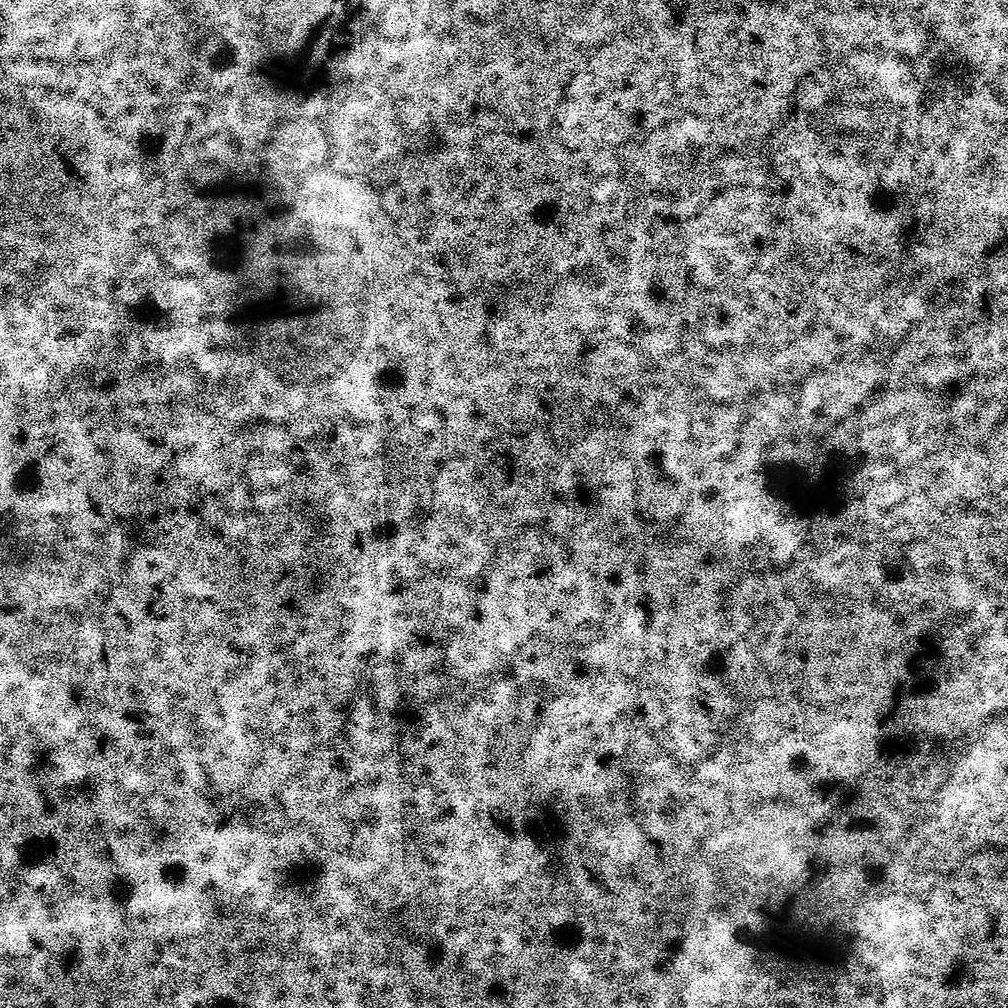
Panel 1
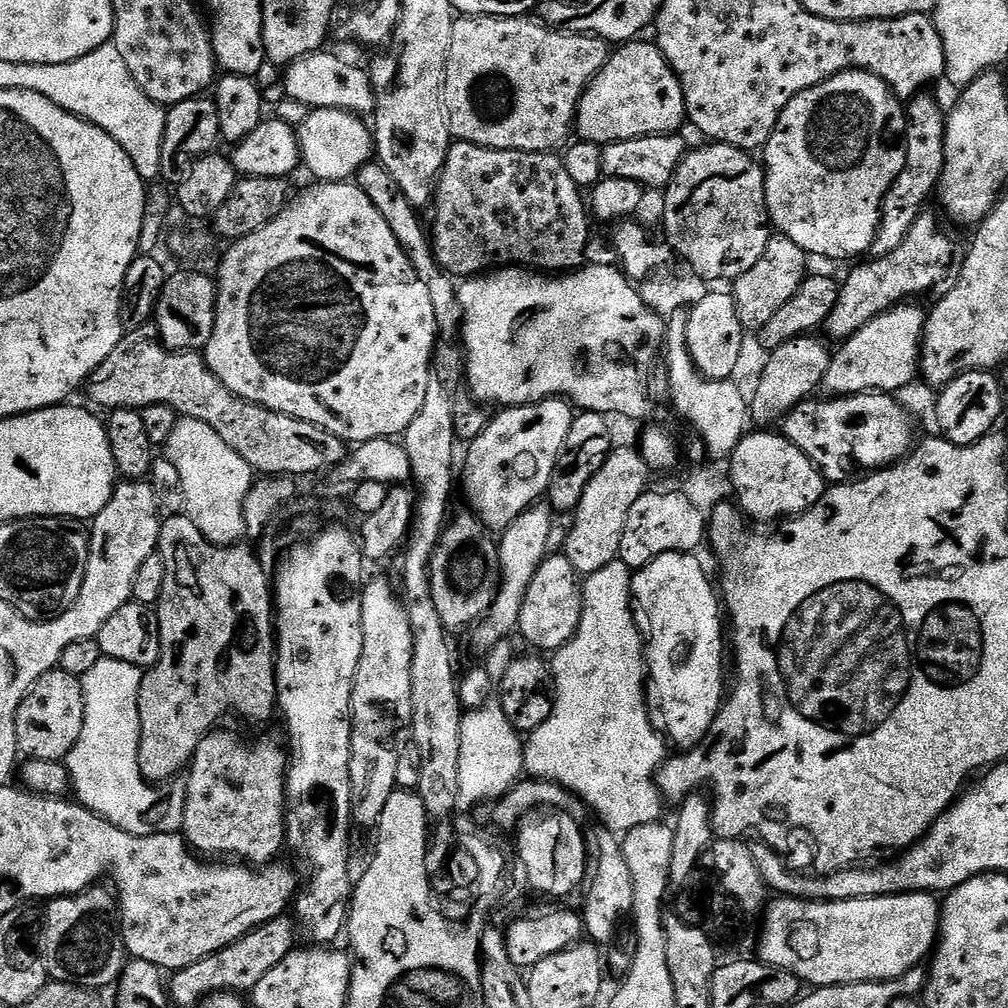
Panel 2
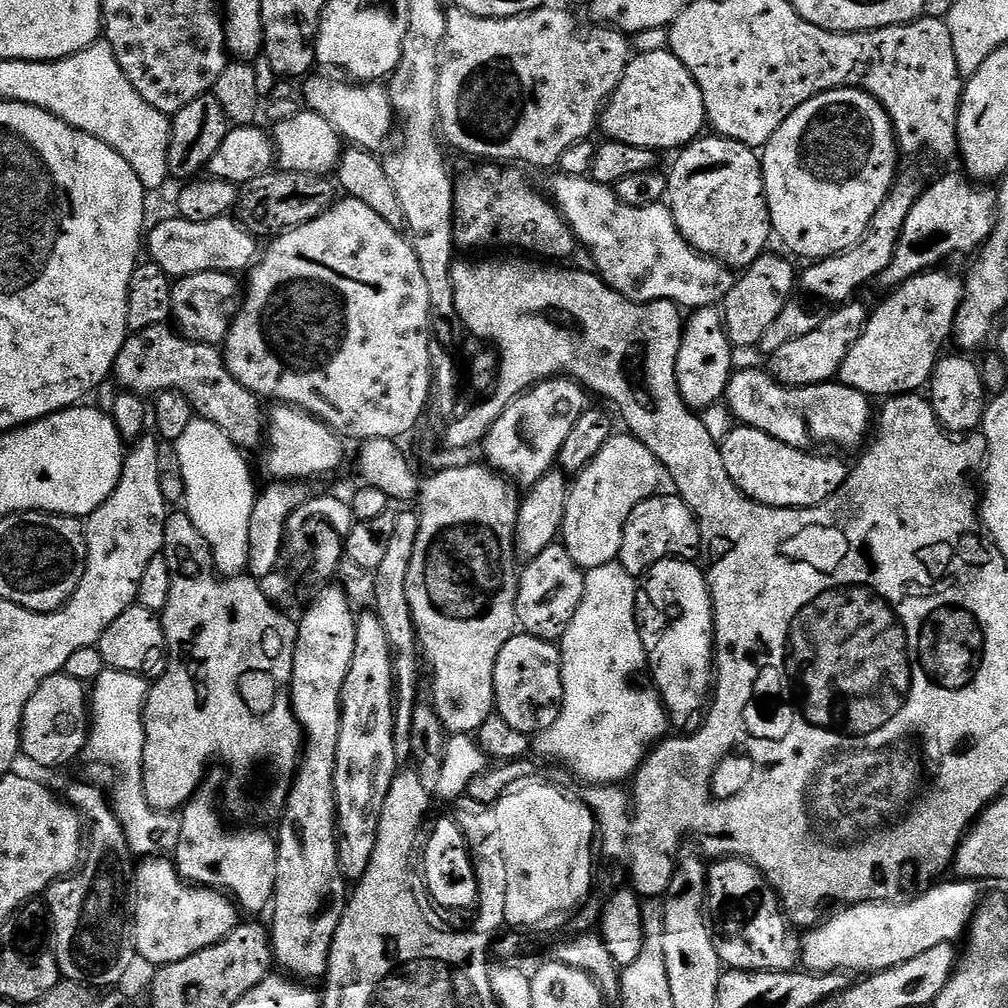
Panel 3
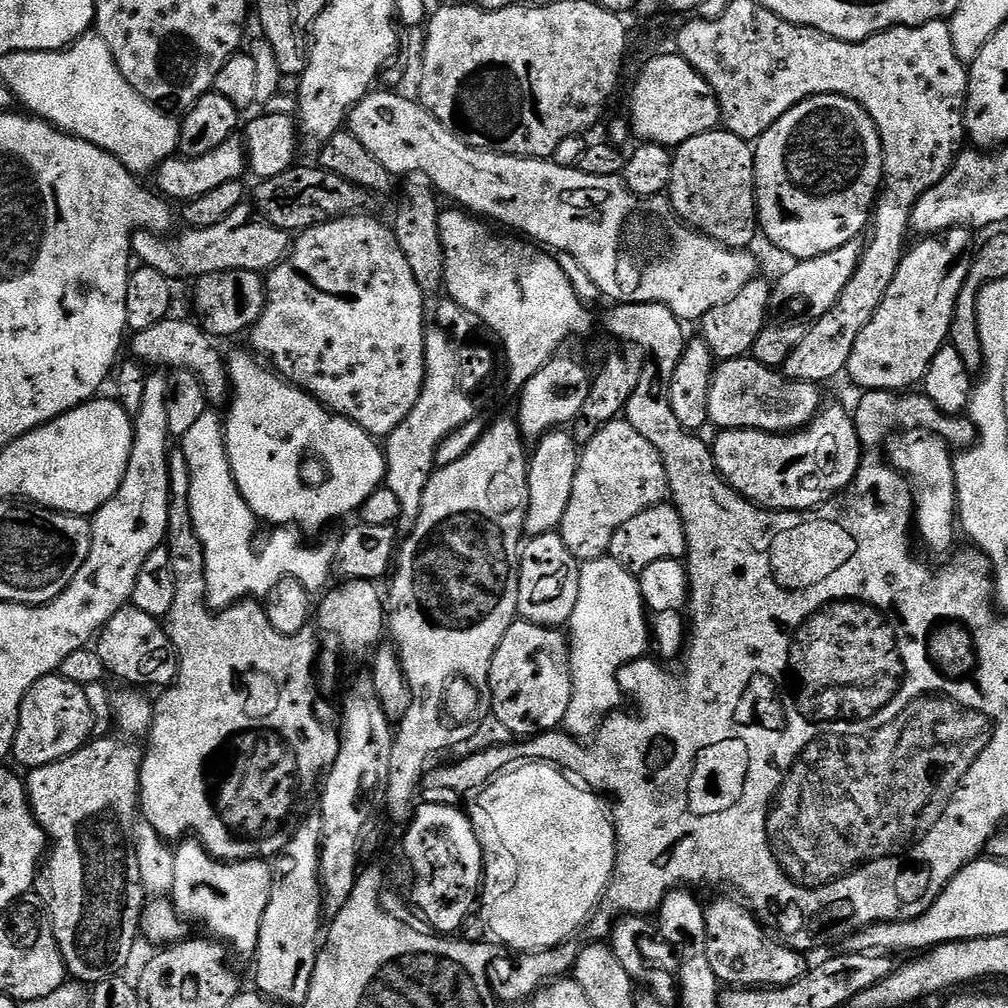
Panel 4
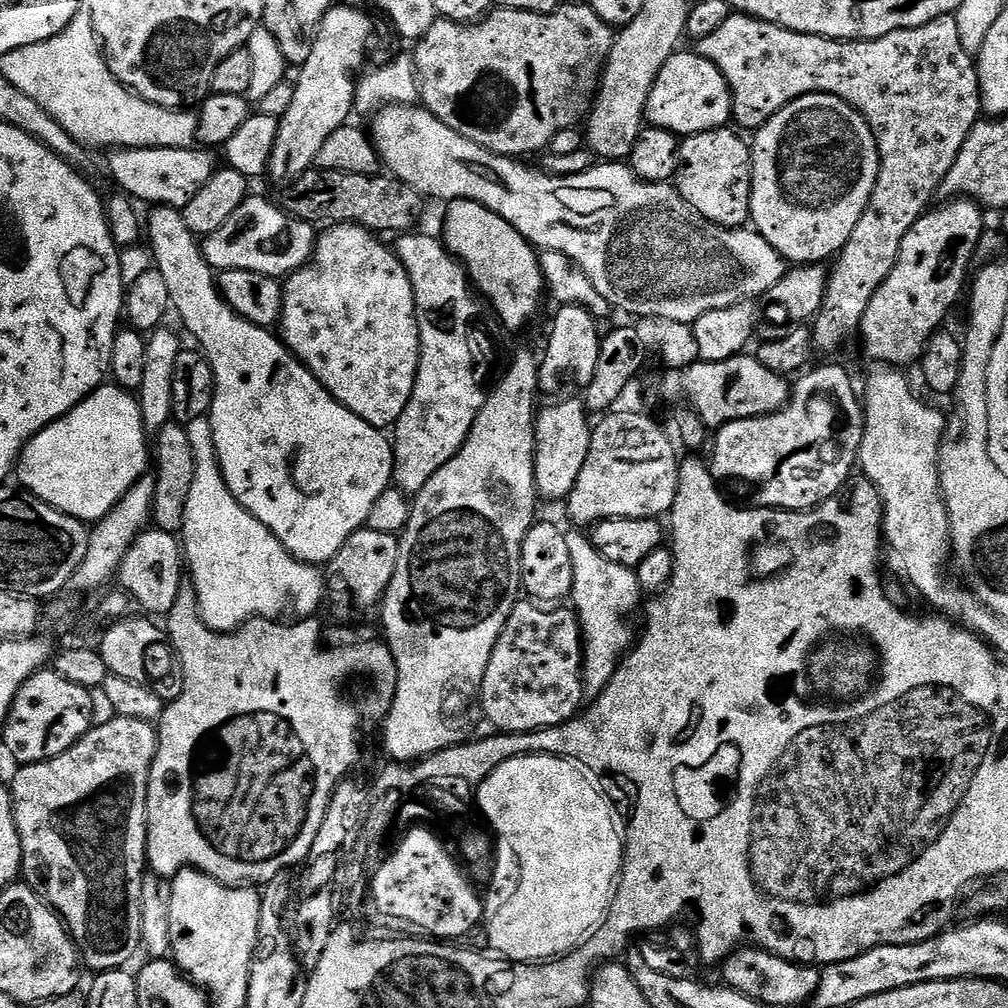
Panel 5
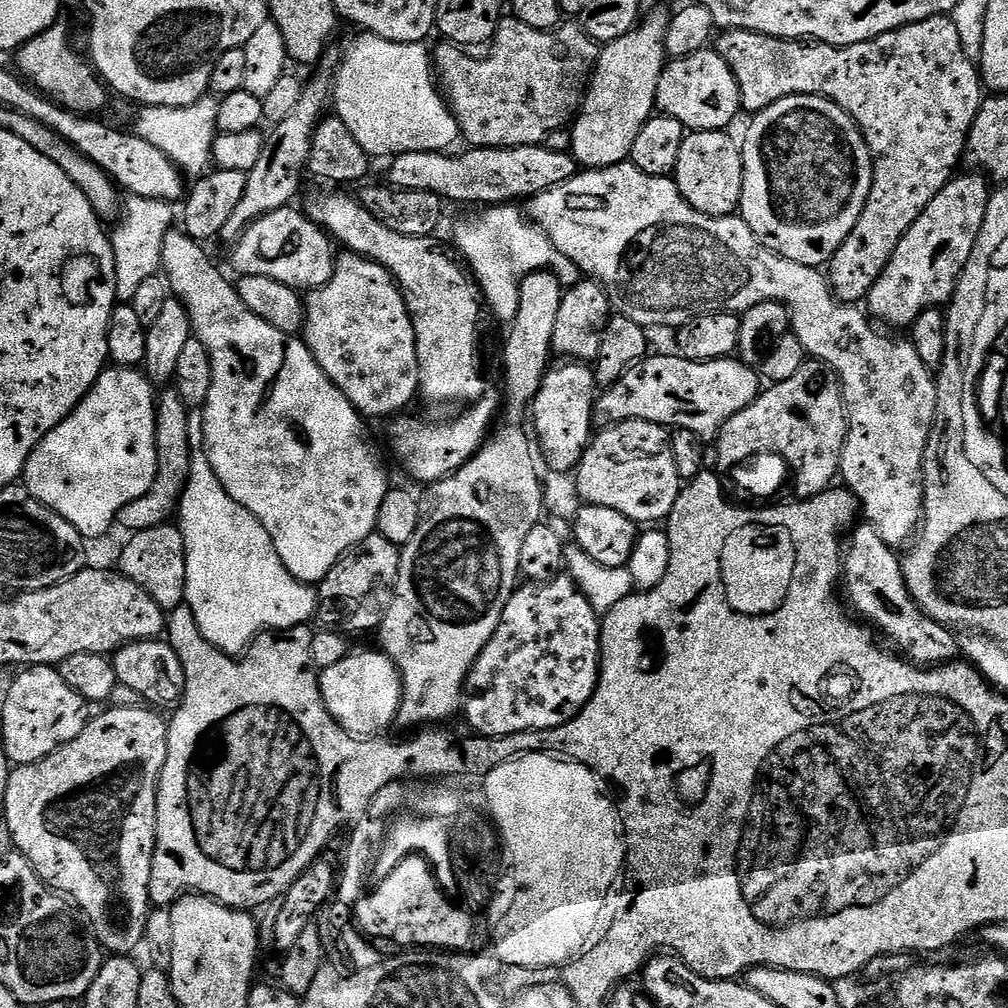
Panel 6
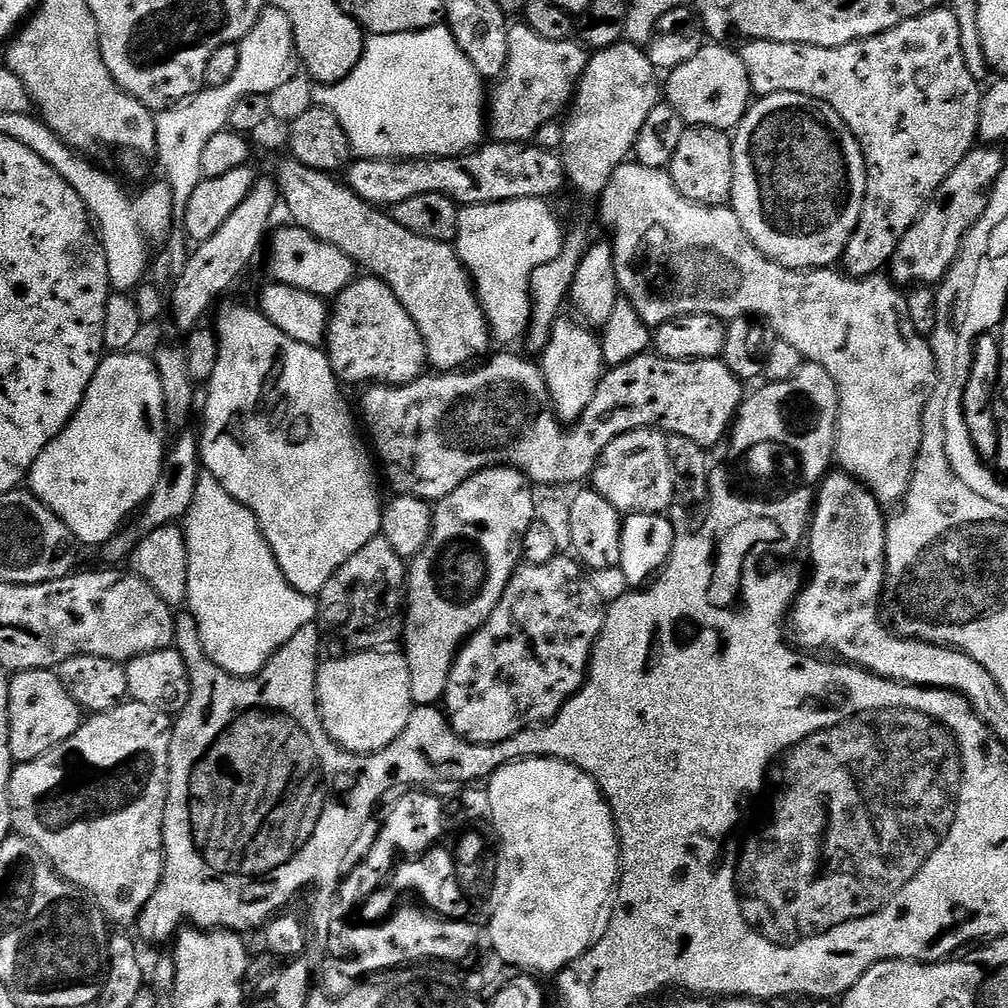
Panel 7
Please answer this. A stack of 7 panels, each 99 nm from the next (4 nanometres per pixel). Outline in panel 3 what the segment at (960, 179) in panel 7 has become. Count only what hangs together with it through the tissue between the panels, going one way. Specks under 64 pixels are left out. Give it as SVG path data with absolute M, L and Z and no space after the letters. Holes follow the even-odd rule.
M944 271L912 276L885 295L888 297L869 315L858 342L850 346L850 354L846 354L840 367L839 383L869 398L887 398L919 393L920 387L931 381L932 370L945 351L944 343L949 343L956 311L964 299L963 279Z

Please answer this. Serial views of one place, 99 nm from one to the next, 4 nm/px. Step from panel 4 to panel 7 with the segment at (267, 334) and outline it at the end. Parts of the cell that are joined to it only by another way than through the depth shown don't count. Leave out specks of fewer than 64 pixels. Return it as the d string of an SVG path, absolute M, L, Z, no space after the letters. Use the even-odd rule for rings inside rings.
M371 274L361 275L334 297L328 317L326 351L337 380L345 385L399 386L417 380L426 372L424 343L418 326L414 326L414 318L406 314L390 286Z

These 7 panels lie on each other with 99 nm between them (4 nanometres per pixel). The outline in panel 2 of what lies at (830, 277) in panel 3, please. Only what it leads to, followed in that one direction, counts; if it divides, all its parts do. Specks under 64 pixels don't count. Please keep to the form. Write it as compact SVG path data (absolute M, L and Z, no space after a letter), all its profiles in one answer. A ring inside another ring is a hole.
M921 94L913 97L906 108L906 123L902 137L902 147L906 154L906 162L902 166L902 174L894 178L890 190L886 194L884 204L880 207L880 225L876 231L876 237L872 243L870 252L873 257L885 256L890 254L890 250L898 250L898 245L906 239L906 234L910 234L910 226L919 218L921 209L928 199L937 195L940 186L940 175L944 172L946 162L946 130L948 122L945 109L940 109L940 104L929 94Z

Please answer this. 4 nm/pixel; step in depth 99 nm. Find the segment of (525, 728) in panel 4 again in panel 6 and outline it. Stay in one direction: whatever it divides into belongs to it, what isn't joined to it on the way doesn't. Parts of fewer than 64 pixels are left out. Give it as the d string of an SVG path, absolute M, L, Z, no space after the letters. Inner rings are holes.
M561 574L552 580L524 582L512 593L498 630L486 642L474 662L464 686L462 716L468 719L478 736L509 736L523 732L541 732L570 722L583 710L600 683L601 613L590 606L571 576Z

